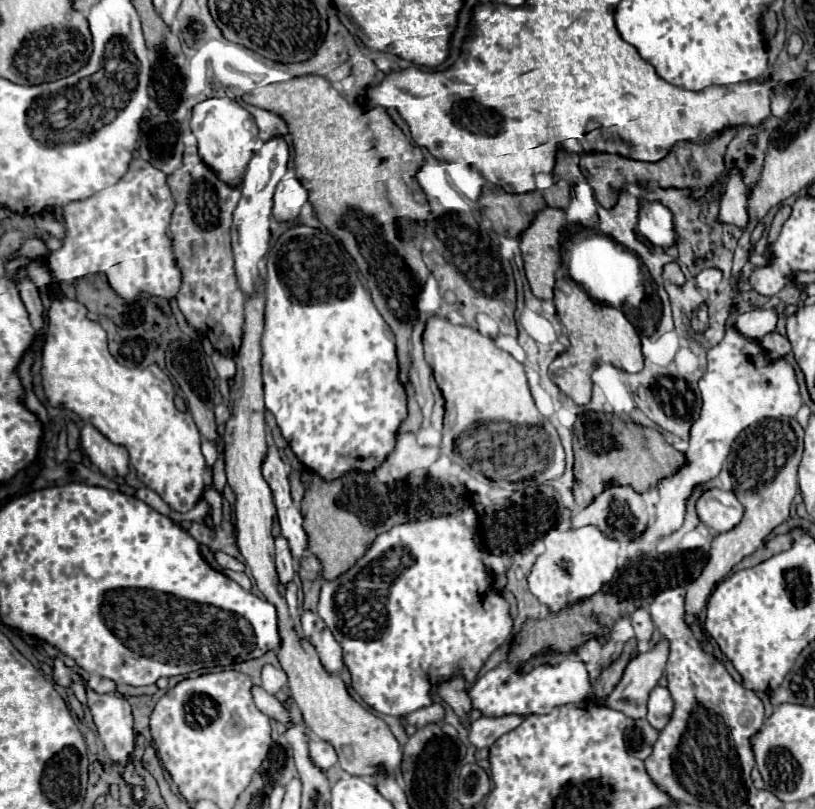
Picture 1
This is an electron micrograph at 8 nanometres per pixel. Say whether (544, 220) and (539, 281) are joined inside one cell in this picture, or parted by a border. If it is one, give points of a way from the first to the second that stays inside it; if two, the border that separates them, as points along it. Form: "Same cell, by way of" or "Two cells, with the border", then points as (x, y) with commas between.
Same cell, by way of (539, 263)

